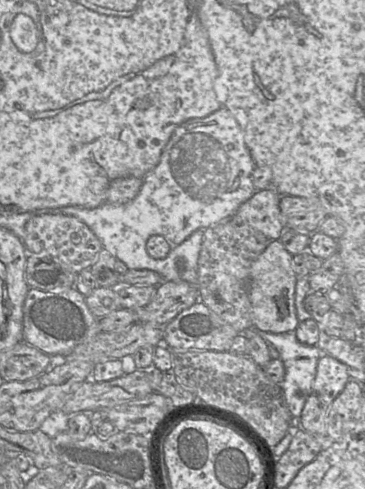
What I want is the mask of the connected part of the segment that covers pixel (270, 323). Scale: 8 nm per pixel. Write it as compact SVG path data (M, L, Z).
M273 240L250 268L248 295L252 309L253 328L269 333L293 332L299 325L295 308L297 277L292 269L293 256L279 240Z

